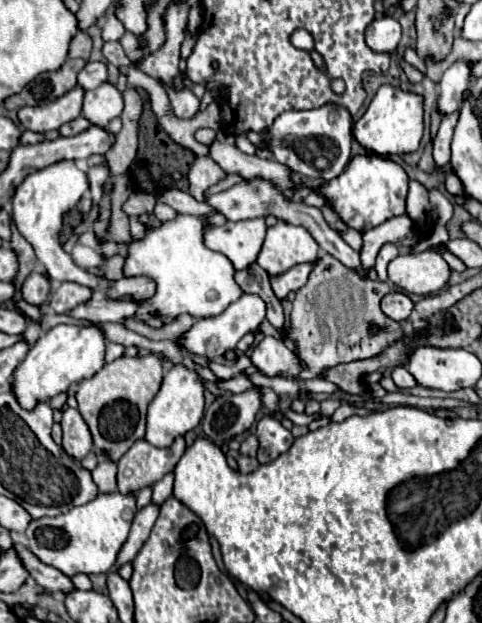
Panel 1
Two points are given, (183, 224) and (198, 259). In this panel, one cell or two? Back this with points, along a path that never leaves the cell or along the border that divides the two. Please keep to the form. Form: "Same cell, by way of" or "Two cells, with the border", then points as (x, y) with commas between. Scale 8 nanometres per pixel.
Same cell, by way of (192, 242)

